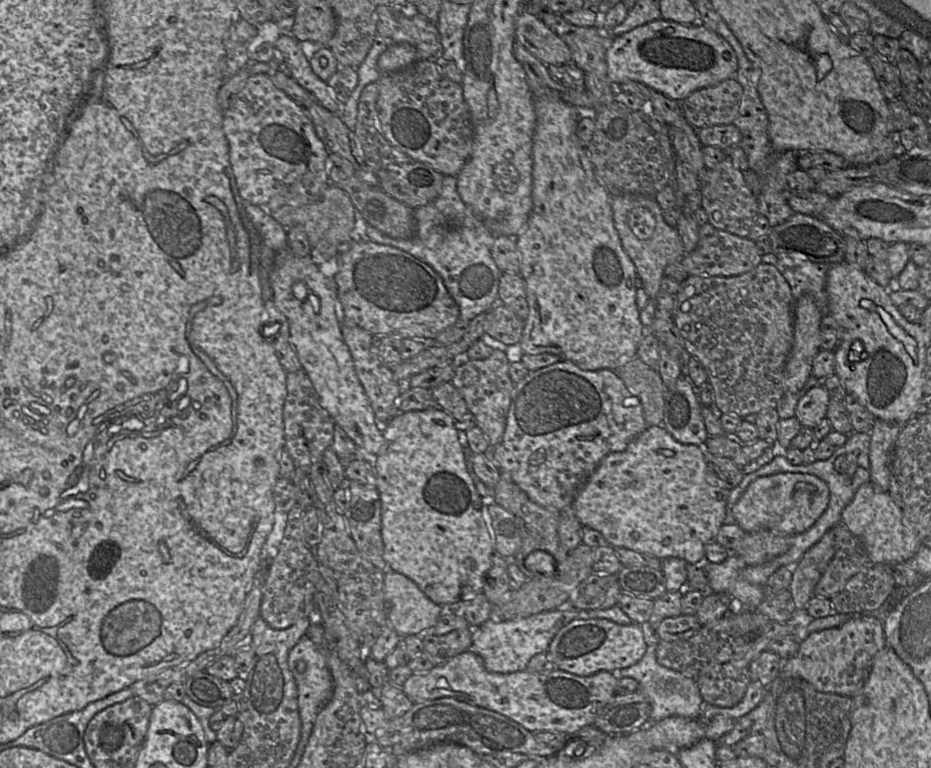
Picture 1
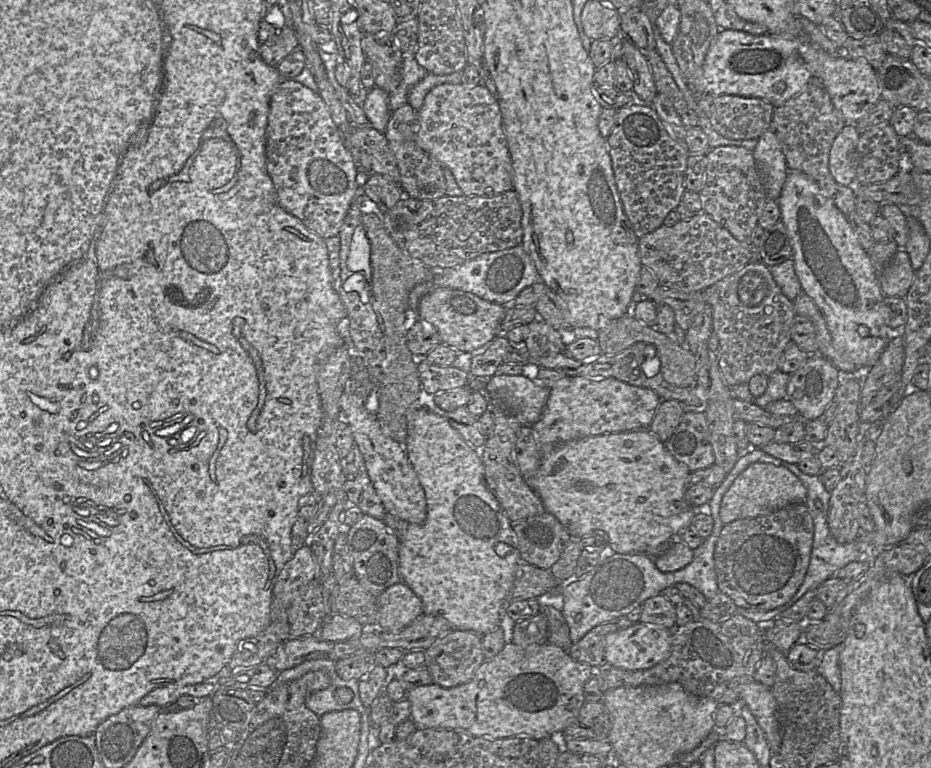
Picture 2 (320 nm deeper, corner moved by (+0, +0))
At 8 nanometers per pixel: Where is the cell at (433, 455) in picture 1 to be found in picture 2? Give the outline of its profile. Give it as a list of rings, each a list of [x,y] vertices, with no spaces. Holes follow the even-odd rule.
[[[413,406],[408,411],[408,435],[404,442],[404,447],[406,449],[408,459],[413,465],[419,481],[425,491],[427,516],[422,524],[409,524],[404,538],[400,539],[399,574],[401,580],[421,599],[424,614],[441,616],[458,630],[475,632],[480,636],[490,633],[500,625],[500,619],[505,609],[506,598],[512,589],[517,568],[522,563],[522,560],[517,549],[516,535],[513,531],[512,522],[505,515],[499,501],[486,485],[484,464],[481,459],[480,450],[471,447],[462,438],[459,431],[450,424],[446,417],[432,412],[425,406]],[[498,543],[505,543],[513,547],[513,549],[507,555],[501,557],[495,551],[495,546]]]

